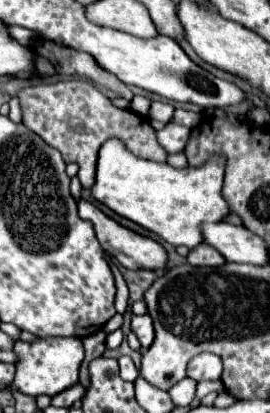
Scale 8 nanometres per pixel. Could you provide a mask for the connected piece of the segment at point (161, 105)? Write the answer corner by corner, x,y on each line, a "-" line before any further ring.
151,102
149,118
167,124
167,122
171,122
171,116
173,116
173,106
171,104
167,104
167,102

